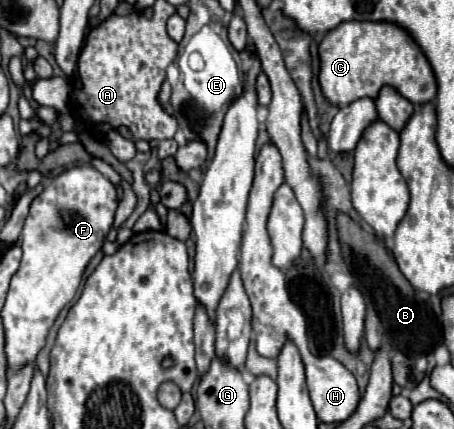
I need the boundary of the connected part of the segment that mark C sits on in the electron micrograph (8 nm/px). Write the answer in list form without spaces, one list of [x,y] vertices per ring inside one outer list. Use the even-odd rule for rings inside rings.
[[[342,22],[334,30],[330,30],[324,40],[318,46],[318,58],[320,58],[320,74],[318,82],[322,88],[322,96],[328,100],[330,106],[348,106],[350,102],[356,102],[360,98],[372,98],[380,94],[384,86],[392,86],[398,94],[402,94],[412,104],[428,104],[436,98],[436,80],[432,74],[432,68],[418,48],[418,44],[396,24],[390,22]]]

